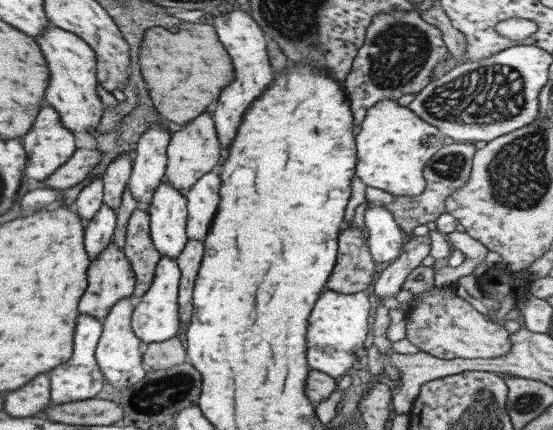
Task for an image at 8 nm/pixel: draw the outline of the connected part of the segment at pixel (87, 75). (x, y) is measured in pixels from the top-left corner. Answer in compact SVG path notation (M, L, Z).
M52 24L47 25L43 33L35 35L33 40L37 42L49 68L49 89L45 91L45 101L51 103L51 107L57 111L63 127L71 133L85 133L95 129L105 106L95 90L98 84L95 78L95 52L77 35Z

